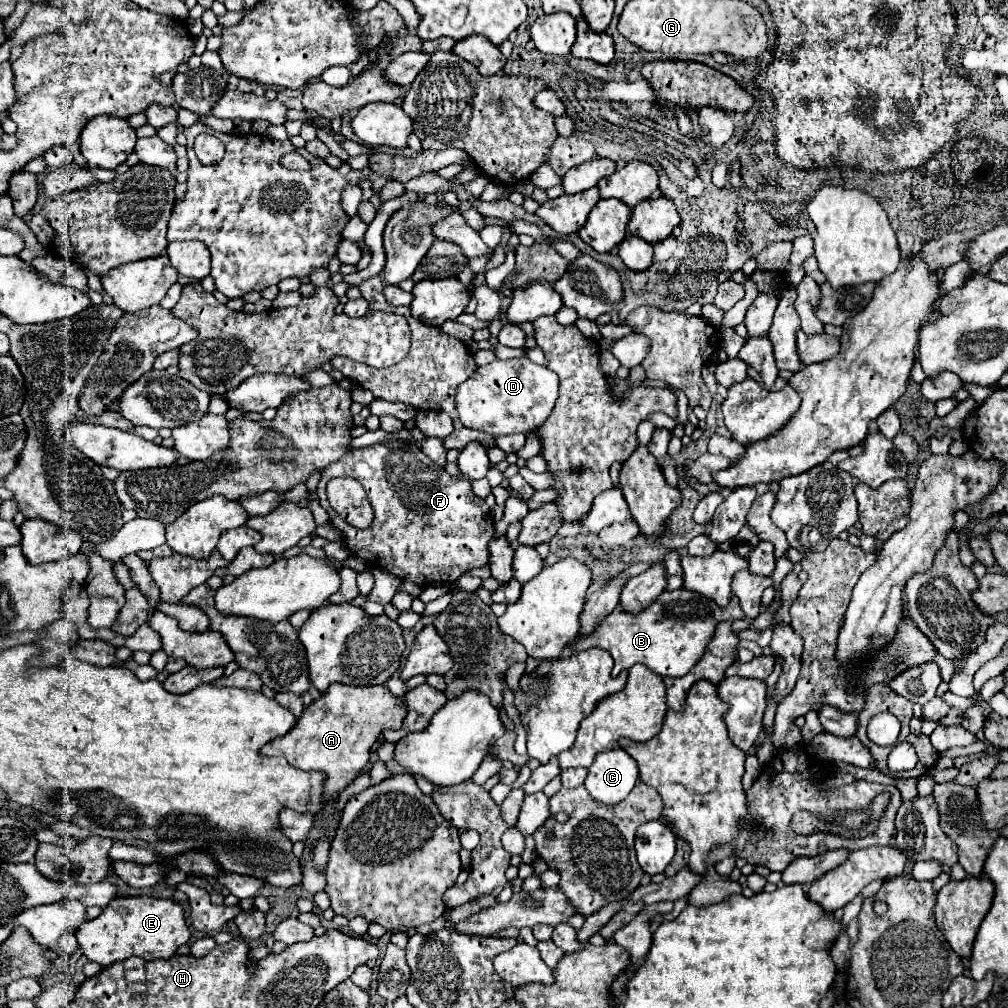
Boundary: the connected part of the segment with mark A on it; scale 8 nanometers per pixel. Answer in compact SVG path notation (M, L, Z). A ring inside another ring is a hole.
M332 684L328 692L324 692L318 700L314 700L308 708L304 708L302 716L298 718L296 726L282 738L276 738L268 742L261 749L262 756L284 756L288 764L300 770L318 770L326 774L324 780L324 800L330 802L338 792L348 788L360 774L360 770L370 760L370 748L378 740L380 732L384 728L400 728L404 720L404 704L400 698L392 696L386 686L344 686L344 684Z

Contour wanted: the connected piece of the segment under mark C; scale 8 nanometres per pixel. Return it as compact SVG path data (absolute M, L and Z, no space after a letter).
M622 748L600 752L588 768L584 782L592 798L604 804L622 802L638 780L638 766Z

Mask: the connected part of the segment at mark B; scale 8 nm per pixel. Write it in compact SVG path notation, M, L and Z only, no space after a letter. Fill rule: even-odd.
M678 588L674 592L664 590L656 598L656 602L652 602L640 614L628 614L616 608L590 636L576 638L572 642L572 648L576 652L594 646L608 650L614 658L612 674L620 674L634 664L644 664L660 676L684 676L704 654L704 648L714 634L714 626L724 620L740 618L744 618L744 612L736 596L730 598L726 608L720 608L716 602L684 588Z

